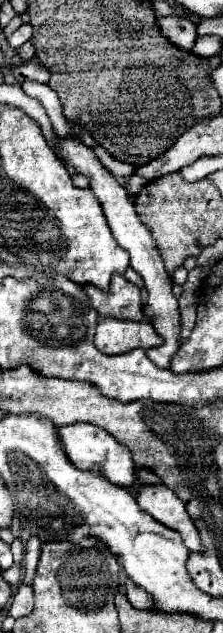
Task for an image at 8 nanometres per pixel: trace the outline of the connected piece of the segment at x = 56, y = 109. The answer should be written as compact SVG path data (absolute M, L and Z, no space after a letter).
M24 79L24 81L20 81L20 87L24 89L24 93L26 93L28 97L34 97L34 99L38 99L38 101L44 105L44 109L46 109L50 121L52 121L52 127L56 129L58 135L78 135L78 133L66 123L66 119L64 119L64 115L62 115L62 105L60 105L60 101L58 101L58 95L56 95L48 85L42 85L42 83L34 83L34 81Z

